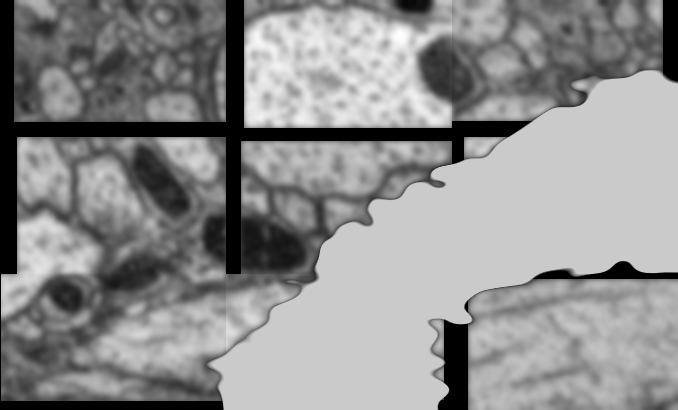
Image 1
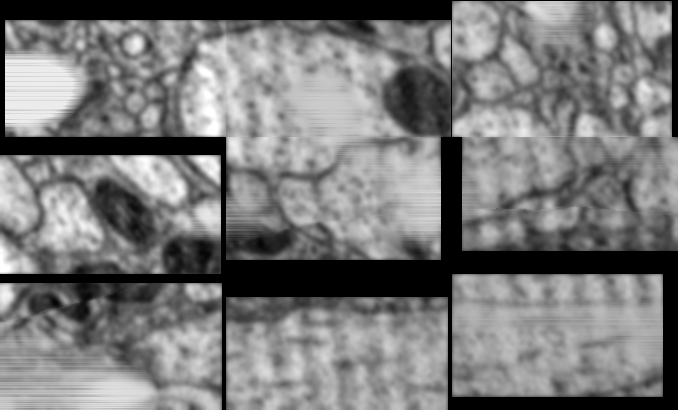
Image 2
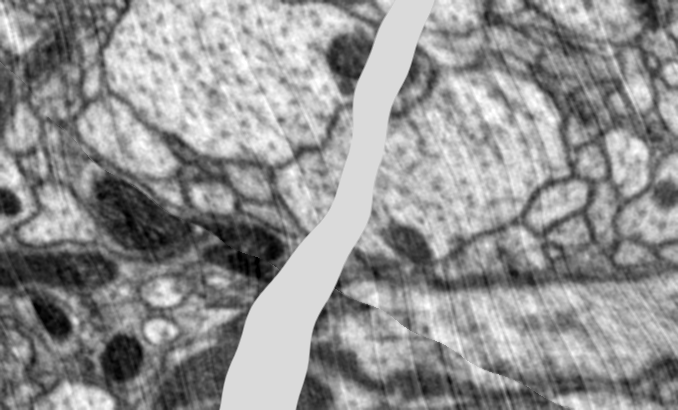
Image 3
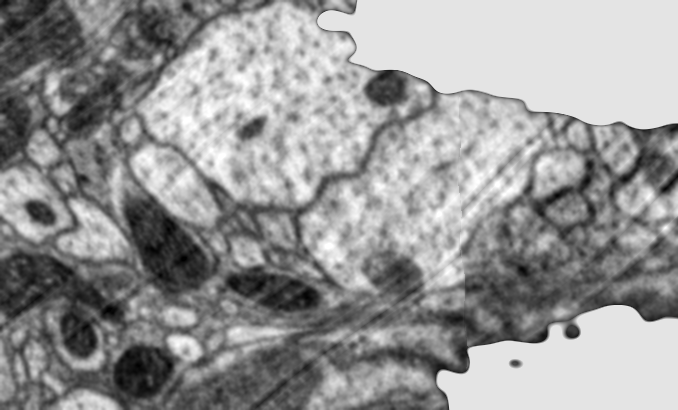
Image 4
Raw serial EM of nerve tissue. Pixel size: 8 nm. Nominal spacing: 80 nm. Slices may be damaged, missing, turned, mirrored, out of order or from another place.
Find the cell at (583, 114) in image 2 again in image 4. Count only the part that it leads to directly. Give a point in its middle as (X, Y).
(615, 142)

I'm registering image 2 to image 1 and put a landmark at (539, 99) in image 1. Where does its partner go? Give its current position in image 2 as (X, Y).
(529, 120)

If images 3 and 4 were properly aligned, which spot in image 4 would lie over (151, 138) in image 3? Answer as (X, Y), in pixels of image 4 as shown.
(190, 179)

